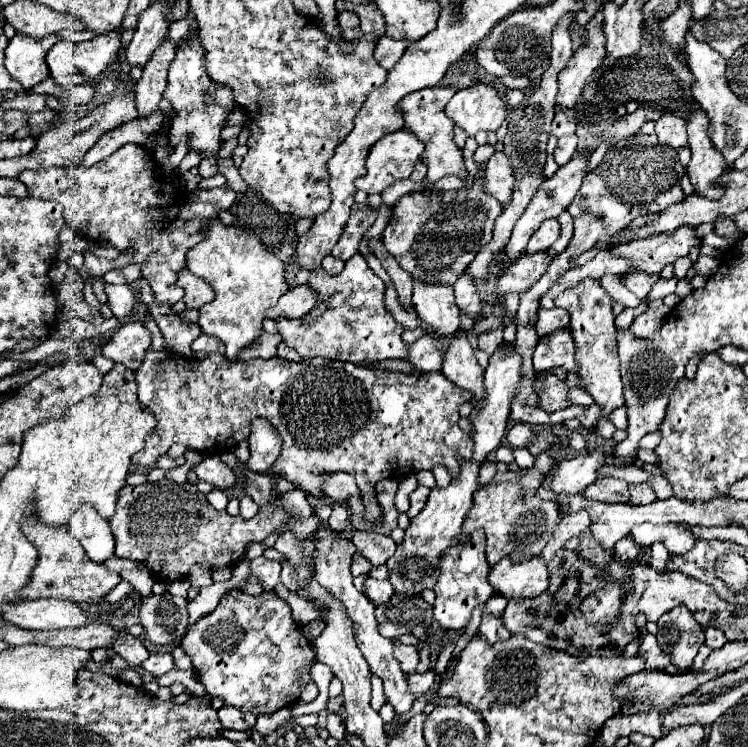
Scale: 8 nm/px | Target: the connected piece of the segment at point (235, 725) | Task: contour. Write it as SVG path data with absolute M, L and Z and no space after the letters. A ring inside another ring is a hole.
M223 706L221 710L217 710L219 714L219 722L223 728L231 728L231 730L253 730L251 726L247 726L243 720L241 720L241 712L237 708L229 708L229 706Z

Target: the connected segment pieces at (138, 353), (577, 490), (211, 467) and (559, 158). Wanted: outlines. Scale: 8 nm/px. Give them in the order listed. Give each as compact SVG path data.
M125 322L109 342L101 348L101 354L113 362L121 362L131 370L141 366L147 348L151 346L151 334L143 322Z
M601 452L579 454L571 460L561 460L551 480L551 490L555 494L581 496L583 490L597 480L597 470L605 464L603 460L605 460L605 454Z
M207 456L201 464L195 466L195 472L201 480L213 484L215 488L227 490L237 486L237 474L227 464L219 460L219 456Z
M573 134L573 136L561 136L561 138L559 138L559 144L557 144L555 152L553 152L555 162L557 162L559 166L565 166L565 164L573 158L575 150L577 150L577 136L575 136L575 134Z

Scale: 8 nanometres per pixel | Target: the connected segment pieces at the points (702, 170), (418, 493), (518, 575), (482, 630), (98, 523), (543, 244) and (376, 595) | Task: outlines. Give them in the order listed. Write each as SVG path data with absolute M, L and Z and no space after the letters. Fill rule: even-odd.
M691 104L691 112L687 114L687 134L691 148L691 162L687 164L687 176L695 186L695 194L703 194L707 198L719 198L725 188L715 188L713 182L727 172L725 160L721 152L717 152L707 134L709 118L707 114Z
M419 486L409 498L411 498L411 508L409 508L409 512L407 512L407 516L409 518L413 518L417 512L421 512L421 508L425 506L425 500L427 500L427 496L429 496L429 488L425 488L425 486Z
M505 556L491 568L489 584L507 600L537 598L549 586L549 570L541 556L525 562L513 562L509 556Z
M483 614L481 626L479 626L479 634L485 636L489 644L495 644L495 642L501 642L501 640L507 640L507 638L511 636L509 630L505 628L501 616L493 616L493 614Z
M83 504L69 520L69 530L77 532L77 540L93 562L105 562L115 552L109 522L97 514L91 504Z
M555 218L545 220L545 222L539 226L539 230L531 236L525 252L527 252L527 254L543 252L543 250L547 250L547 248L557 240L557 236L559 236L559 222L557 222Z
M367 578L367 580L365 580L363 592L365 592L365 596L367 596L375 606L385 604L385 602L395 594L395 590L393 590L393 586L391 586L389 580L375 580L375 578Z

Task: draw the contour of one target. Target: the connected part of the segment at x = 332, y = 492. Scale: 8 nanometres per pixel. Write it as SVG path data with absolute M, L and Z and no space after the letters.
M335 472L335 474L329 474L323 482L323 492L325 496L329 498L329 502L339 502L339 504L345 504L349 496L361 496L357 492L357 484L353 480L353 476L345 474L345 472Z

